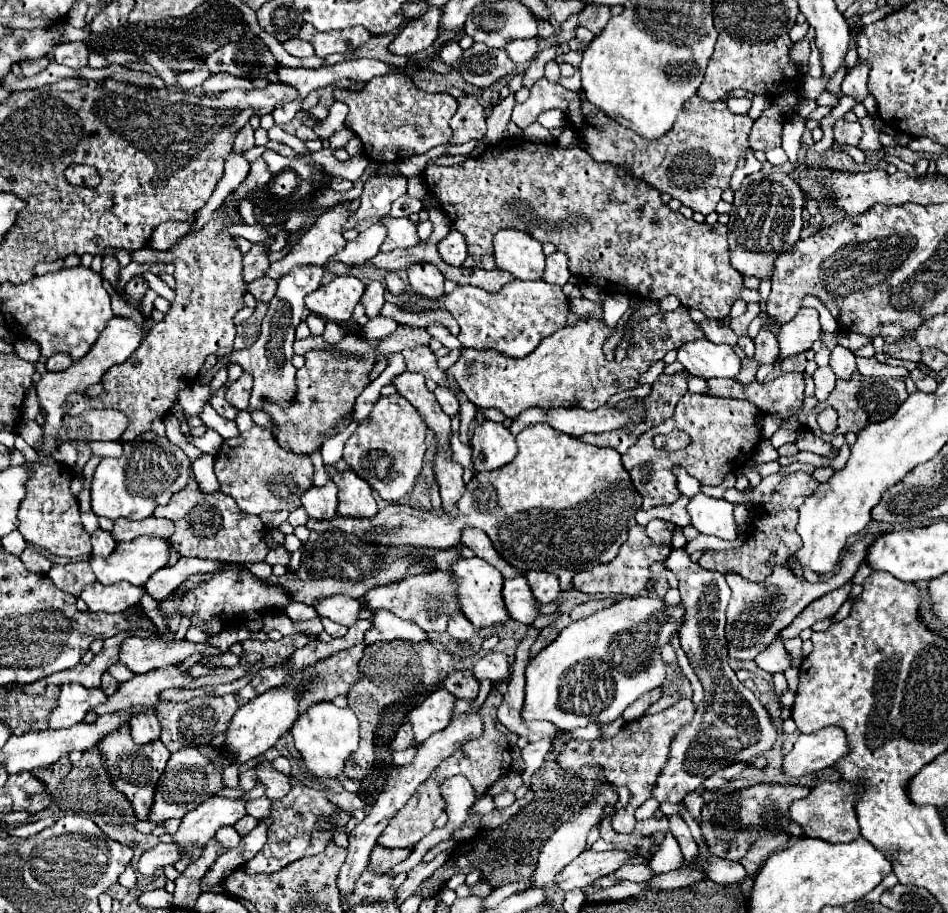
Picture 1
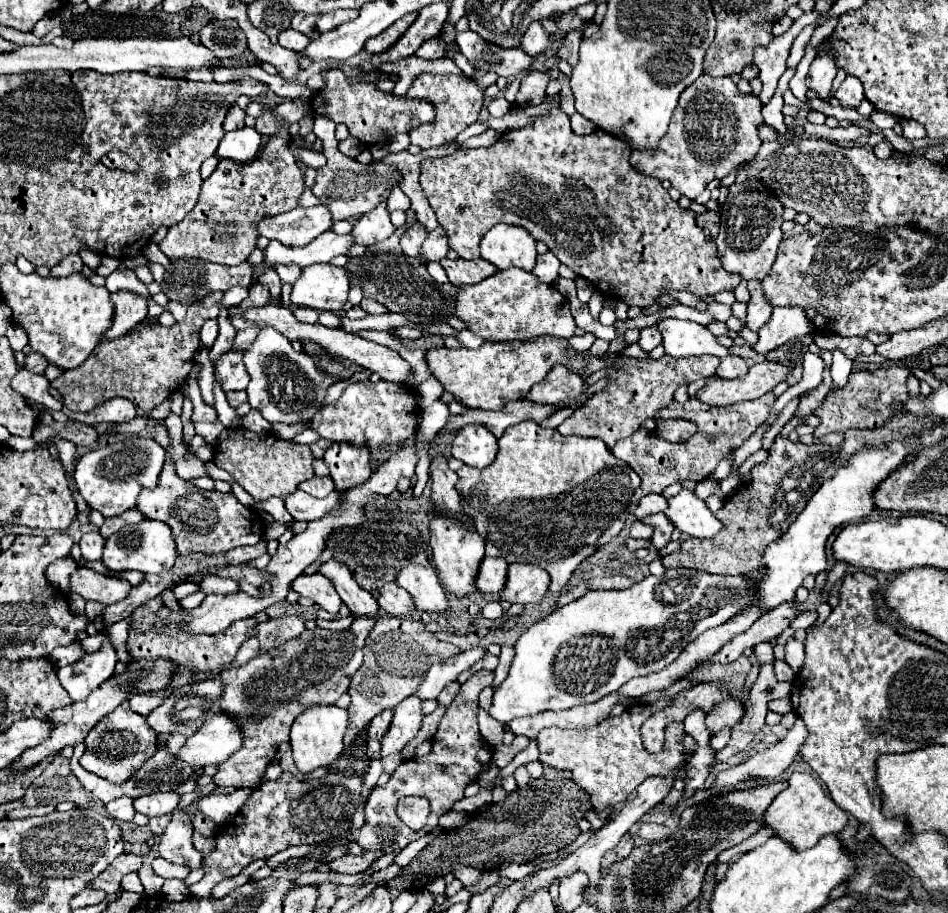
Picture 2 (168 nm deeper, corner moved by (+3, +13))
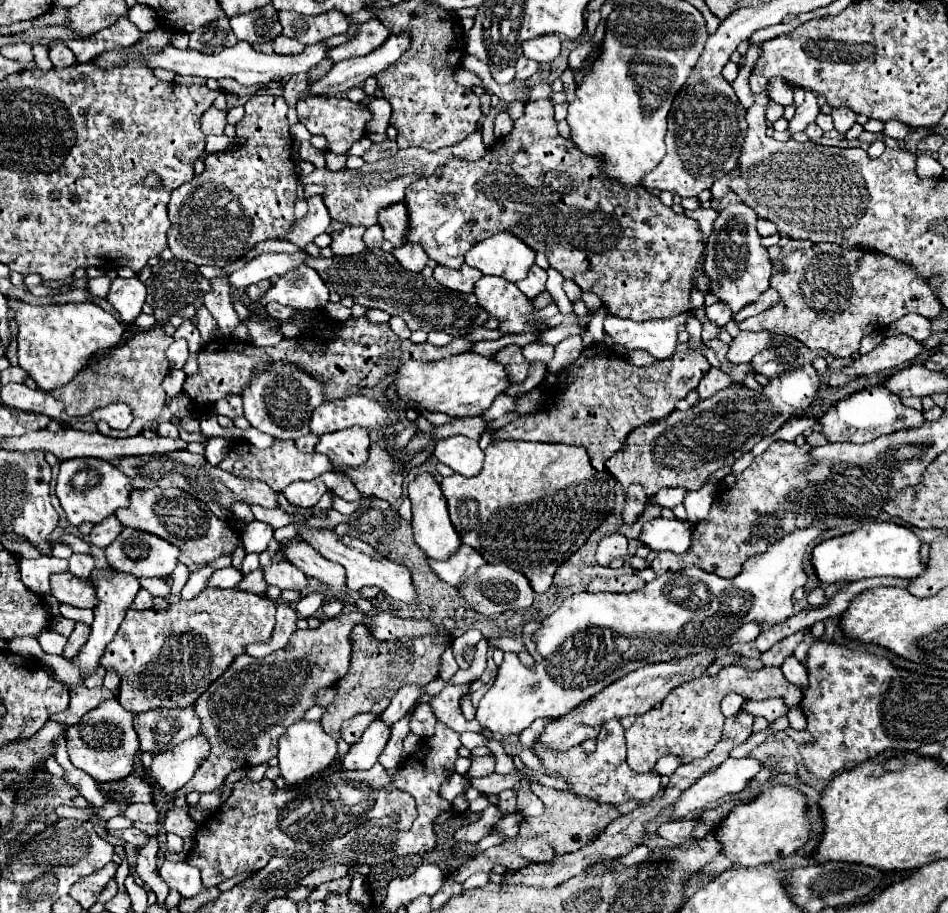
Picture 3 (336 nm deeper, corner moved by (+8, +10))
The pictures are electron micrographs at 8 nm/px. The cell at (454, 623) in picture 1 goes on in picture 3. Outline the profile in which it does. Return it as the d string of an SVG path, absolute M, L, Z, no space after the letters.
M300 527L300 535L306 537L306 541L326 559L340 563L346 569L346 577L348 577L348 587L352 591L358 591L364 585L374 585L378 587L384 595L388 595L394 601L402 601L402 603L418 603L418 591L414 589L414 581L412 581L412 571L402 565L396 563L384 555L380 555L370 543L354 539L354 537L338 537L334 531L320 531L314 527Z

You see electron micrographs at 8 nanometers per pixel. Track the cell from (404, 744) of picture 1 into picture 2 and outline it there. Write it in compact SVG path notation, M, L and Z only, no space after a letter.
M383 710L379 716L375 716L369 726L367 726L367 736L373 738L373 740L381 740L383 734L387 732L389 724L391 724L391 718L393 718L393 710Z

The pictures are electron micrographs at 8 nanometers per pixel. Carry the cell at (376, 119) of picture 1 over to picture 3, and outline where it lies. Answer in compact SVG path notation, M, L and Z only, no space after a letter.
M310 95L296 109L298 109L300 123L312 135L324 135L324 137L328 137L332 151L348 151L354 141L358 141L358 139L362 139L366 135L366 123L372 119L370 109L366 109L364 105L348 101L346 97Z

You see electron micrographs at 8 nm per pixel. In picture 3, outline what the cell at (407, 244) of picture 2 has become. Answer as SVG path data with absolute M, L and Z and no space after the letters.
M396 203L380 211L378 223L384 227L384 239L388 239L394 247L402 247L404 243L408 243L410 217L404 203Z

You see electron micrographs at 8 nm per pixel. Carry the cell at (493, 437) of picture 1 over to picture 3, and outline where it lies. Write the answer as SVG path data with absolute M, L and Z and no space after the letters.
M462 435L448 437L436 443L434 457L464 477L478 475L484 465L484 451L480 449L478 441L472 441Z

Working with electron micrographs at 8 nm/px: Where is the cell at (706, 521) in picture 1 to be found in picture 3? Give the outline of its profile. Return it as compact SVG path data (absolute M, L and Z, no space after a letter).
M658 517L644 523L638 539L644 545L650 545L654 551L684 553L688 547L692 547L692 529L694 527L688 521L676 517Z

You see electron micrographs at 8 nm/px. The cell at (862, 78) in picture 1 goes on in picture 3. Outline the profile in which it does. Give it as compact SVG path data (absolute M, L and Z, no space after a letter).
M842 105L842 107L836 107L832 109L832 119L834 119L834 127L840 131L840 133L846 133L854 123L856 123L856 113Z

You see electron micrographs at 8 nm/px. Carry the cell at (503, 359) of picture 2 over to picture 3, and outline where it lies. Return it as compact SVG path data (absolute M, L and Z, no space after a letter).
M474 351L452 355L440 361L408 361L398 369L396 381L388 389L388 397L402 403L398 407L406 407L408 401L418 403L418 409L440 411L450 417L468 417L482 415L498 395L502 395L510 387L508 371L502 363L492 357L478 355Z

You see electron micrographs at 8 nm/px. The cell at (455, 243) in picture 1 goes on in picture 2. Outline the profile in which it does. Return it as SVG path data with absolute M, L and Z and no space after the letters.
M441 228L431 230L425 238L425 244L421 246L421 258L425 262L435 262L435 260L445 258L447 252L449 252L449 246L447 246L445 230L441 230Z

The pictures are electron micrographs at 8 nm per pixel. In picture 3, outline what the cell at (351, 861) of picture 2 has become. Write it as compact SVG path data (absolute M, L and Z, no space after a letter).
M332 865L332 867L324 867L324 869L316 869L312 871L310 875L306 875L300 885L304 887L318 887L322 883L328 883L332 879L338 879L338 877L344 877L348 873L348 865Z

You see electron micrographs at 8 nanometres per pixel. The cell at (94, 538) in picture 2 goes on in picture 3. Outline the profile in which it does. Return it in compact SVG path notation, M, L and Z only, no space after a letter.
M74 553L70 559L70 573L80 577L80 579L90 579L90 571L94 569L94 559L92 555L84 553Z

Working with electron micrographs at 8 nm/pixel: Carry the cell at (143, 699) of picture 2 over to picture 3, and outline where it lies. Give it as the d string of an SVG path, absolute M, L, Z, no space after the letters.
M204 589L198 597L190 601L178 601L168 611L128 611L116 639L108 643L102 667L116 669L120 673L120 695L118 701L134 715L160 707L188 707L216 681L236 655L244 653L244 647L258 641L268 641L274 627L276 605L268 597L258 597L252 593L240 593L236 589Z

